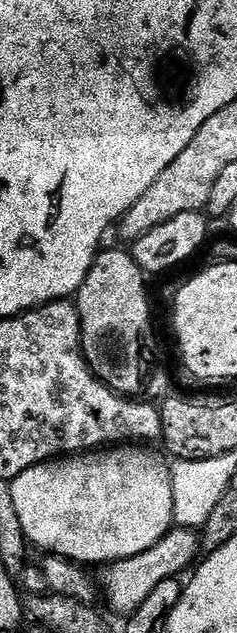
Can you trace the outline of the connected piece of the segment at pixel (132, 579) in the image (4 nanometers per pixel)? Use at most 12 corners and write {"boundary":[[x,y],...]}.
{"boundary":[[171,528],[148,551],[101,570],[112,612],[132,614],[156,583],[200,554],[195,530]]}

